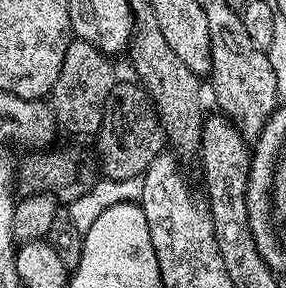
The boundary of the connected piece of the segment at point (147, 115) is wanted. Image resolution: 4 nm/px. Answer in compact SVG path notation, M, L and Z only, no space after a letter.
M115 83L104 106L100 136L106 140L99 142L96 160L101 175L107 180L124 180L145 174L150 163L164 150L162 125L158 122L154 101L145 88L134 84Z

